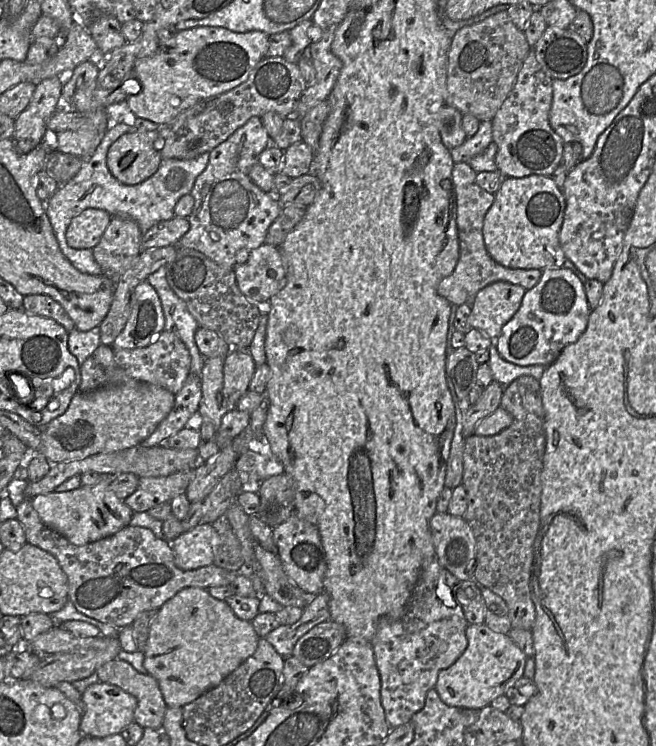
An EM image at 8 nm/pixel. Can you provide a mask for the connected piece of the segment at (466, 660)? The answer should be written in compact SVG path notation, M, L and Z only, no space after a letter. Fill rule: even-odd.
M485 623L469 624L468 645L463 654L448 668L439 672L434 689L441 700L453 707L483 708L524 677L527 656L506 634L490 629Z

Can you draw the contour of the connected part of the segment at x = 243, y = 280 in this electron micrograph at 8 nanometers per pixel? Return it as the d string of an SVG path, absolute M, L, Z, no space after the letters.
M266 243L252 250L247 260L233 270L239 290L249 301L258 305L266 306L269 299L287 283L285 262L280 248Z

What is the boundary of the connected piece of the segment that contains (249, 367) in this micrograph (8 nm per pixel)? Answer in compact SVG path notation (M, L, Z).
M233 348L223 363L223 394L230 409L246 393L256 369L251 354L245 349Z

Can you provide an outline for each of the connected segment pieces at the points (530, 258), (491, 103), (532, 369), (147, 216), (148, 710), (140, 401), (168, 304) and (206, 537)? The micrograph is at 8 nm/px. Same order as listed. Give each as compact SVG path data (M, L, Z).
M550 176L507 177L497 192L483 221L483 240L490 257L511 269L564 267L566 257L559 244L565 199Z
M506 10L451 34L446 104L455 107L461 114L475 116L479 121L491 121L513 89L530 52L525 34L514 25Z
M495 340L489 348L489 354L490 358L487 363L491 368L493 379L501 384L503 388L523 375L533 376L539 381L546 369L544 365L522 366L506 361L500 356Z
M124 117L124 120L119 123L110 124L93 155L84 159L85 162L80 171L69 182L60 186L55 194L44 202L60 250L70 263L82 273L103 274L93 257L91 249L74 249L66 242L66 230L75 216L88 208L101 209L108 212L112 217L121 216L134 220L142 233L145 233L159 222L171 220L175 217L174 209L177 202L181 197L191 193L197 177L209 163L210 152L189 160L165 159L162 160L156 173L147 180L136 185L122 184L109 171L107 152L119 137L132 130L133 117Z
M120 659L103 664L95 674L100 682L115 685L137 699L134 722L143 728L162 727L168 706L154 677L138 672Z
M135 379L89 392L77 391L67 410L45 428L40 428L40 447L31 453L39 453L51 464L56 464L138 446L169 414L174 398L173 393L160 386Z
M163 265L146 280L160 298L165 317L164 330L174 332L185 344L191 357L190 373L200 377L205 358L195 342L195 332L199 324L189 312L186 303L171 289L166 275L167 268Z
M199 523L189 531L182 532L170 542L175 565L184 571L195 570L213 563L216 544L216 525Z

